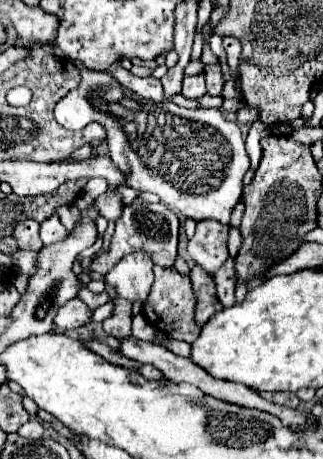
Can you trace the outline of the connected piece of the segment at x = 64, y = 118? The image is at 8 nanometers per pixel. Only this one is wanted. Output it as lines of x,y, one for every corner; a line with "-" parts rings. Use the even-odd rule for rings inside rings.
75,61
75,67
81,69
83,81
75,91
71,91
71,97
67,93
55,105
57,123
69,131
79,131
87,123
93,121
101,123
107,129
105,141
107,141
113,163
129,177
145,177
145,191
155,193
161,199
161,203
165,203
169,209
181,211
189,219
195,219
195,221
215,219
215,221
223,221
223,225
227,225
231,207
235,207
235,203
241,199
243,177
249,171
249,157
245,153
245,143
243,143
239,125
235,121
225,119
221,109
183,109
169,101
155,103
155,113
147,113
147,111
151,111
151,101
141,101
126,88
123,91
128,97
125,97
123,113
115,113
115,111
107,113
101,105
99,105
99,109
90,105
89,92
101,87
117,86
118,83
113,81
114,78
110,73
85,69
79,61

